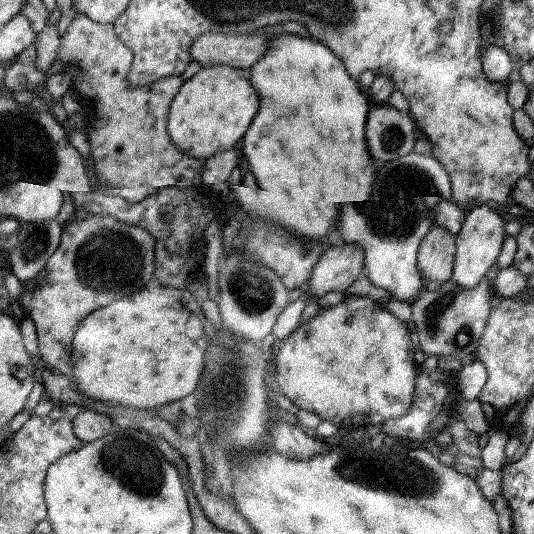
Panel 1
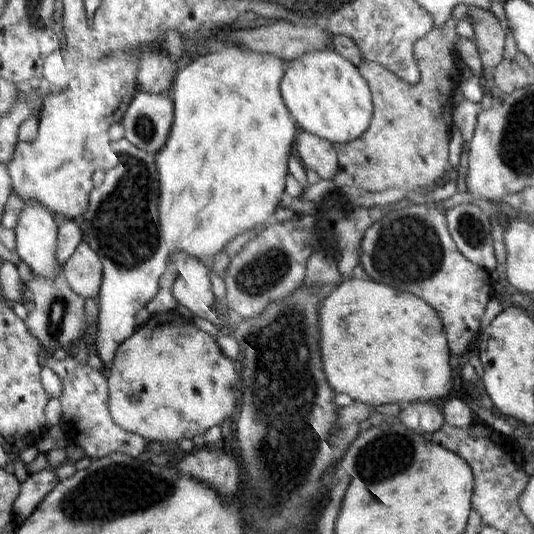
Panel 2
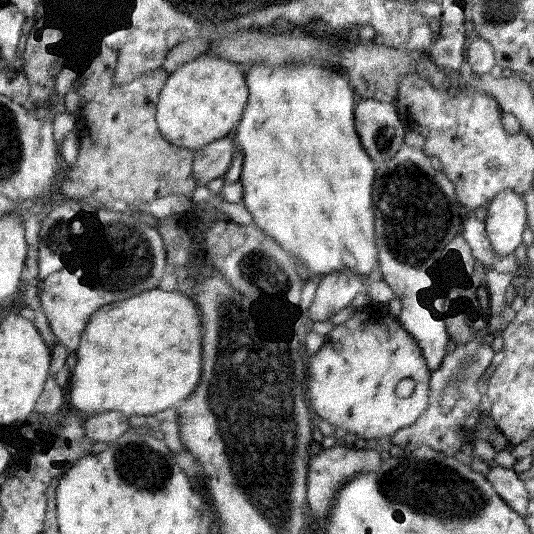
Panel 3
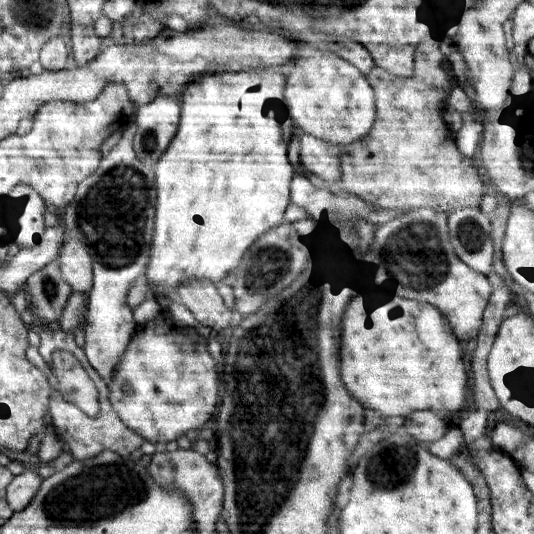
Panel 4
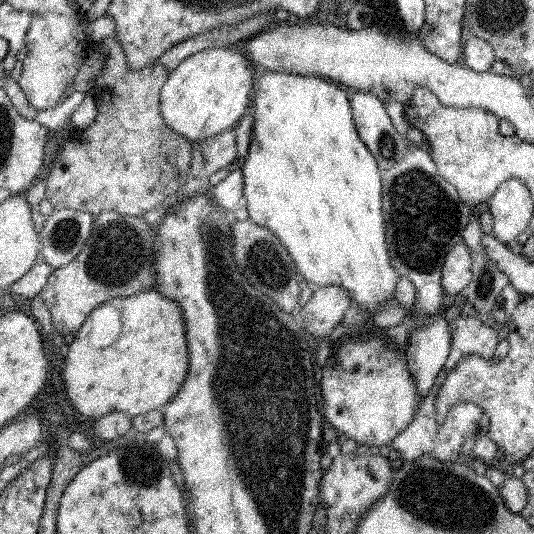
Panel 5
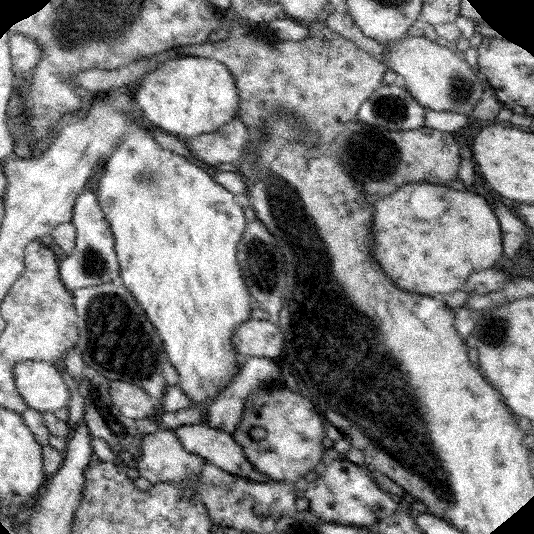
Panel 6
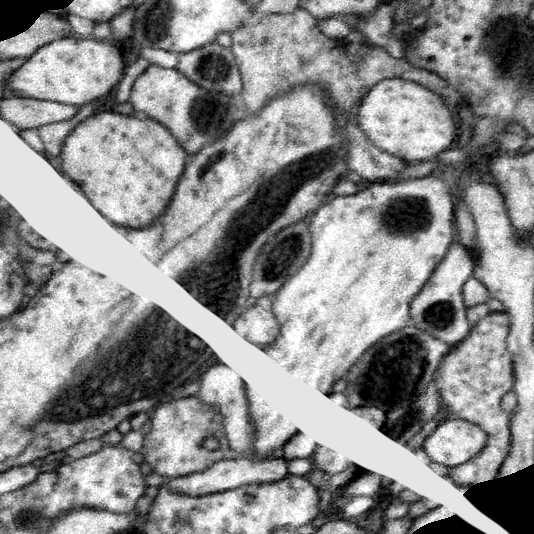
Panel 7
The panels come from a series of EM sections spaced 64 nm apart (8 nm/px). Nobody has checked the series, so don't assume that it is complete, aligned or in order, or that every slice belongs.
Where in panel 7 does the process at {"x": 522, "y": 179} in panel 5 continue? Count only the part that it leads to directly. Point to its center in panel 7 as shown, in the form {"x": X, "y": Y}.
{"x": 476, "y": 372}

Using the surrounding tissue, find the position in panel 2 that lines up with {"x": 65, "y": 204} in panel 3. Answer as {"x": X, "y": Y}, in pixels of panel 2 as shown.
{"x": 462, "y": 196}

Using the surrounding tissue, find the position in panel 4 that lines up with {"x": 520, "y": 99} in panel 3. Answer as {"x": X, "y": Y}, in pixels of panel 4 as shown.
{"x": 13, "y": 99}

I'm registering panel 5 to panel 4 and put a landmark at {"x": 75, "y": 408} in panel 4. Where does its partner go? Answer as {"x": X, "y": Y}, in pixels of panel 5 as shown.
{"x": 458, "y": 408}

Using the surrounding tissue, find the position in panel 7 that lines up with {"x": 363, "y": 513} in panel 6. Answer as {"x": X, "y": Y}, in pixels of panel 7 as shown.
{"x": 84, "y": 485}

